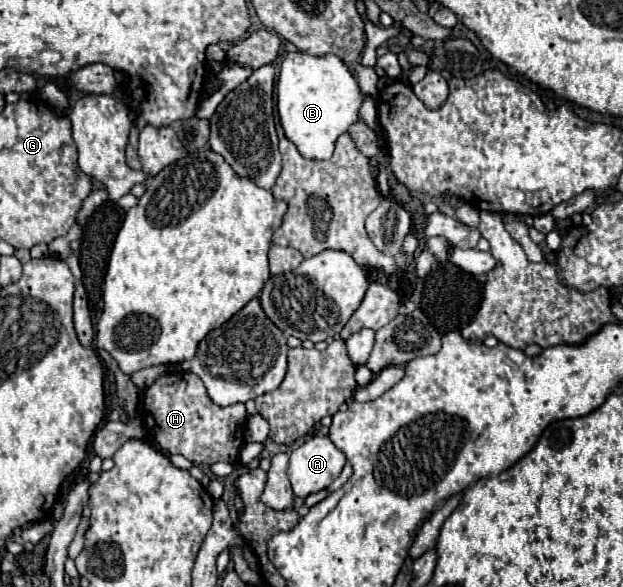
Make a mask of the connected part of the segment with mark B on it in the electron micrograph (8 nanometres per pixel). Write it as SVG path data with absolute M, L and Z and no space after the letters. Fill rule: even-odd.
M289 52L281 62L277 80L277 112L285 136L305 158L329 160L337 138L359 120L359 110L365 98L367 94L359 88L349 66L335 54L311 56L305 52Z

